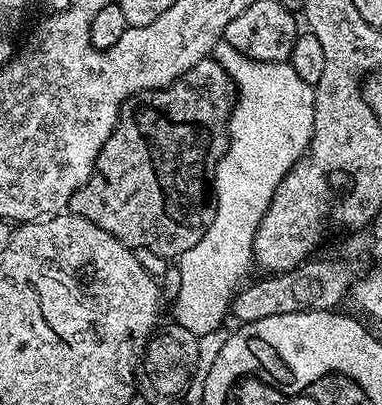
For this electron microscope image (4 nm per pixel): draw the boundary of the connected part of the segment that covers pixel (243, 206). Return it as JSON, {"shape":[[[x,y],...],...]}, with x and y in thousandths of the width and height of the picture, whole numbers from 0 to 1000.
{"shape":[[[584,101],[565,116],[560,143],[576,153],[581,170],[592,170],[618,215],[607,279],[597,289],[597,368],[560,425],[560,519],[550,556],[539,575],[529,575],[529,595],[518,595],[518,605],[466,632],[471,711],[455,731],[455,795],[526,832],[542,832],[552,817],[573,812],[586,775],[599,775],[618,721],[652,686],[647,679],[665,669],[660,617],[675,556],[743,432],[801,380],[822,328],[822,215],[791,198],[754,151],[665,151]]]}

